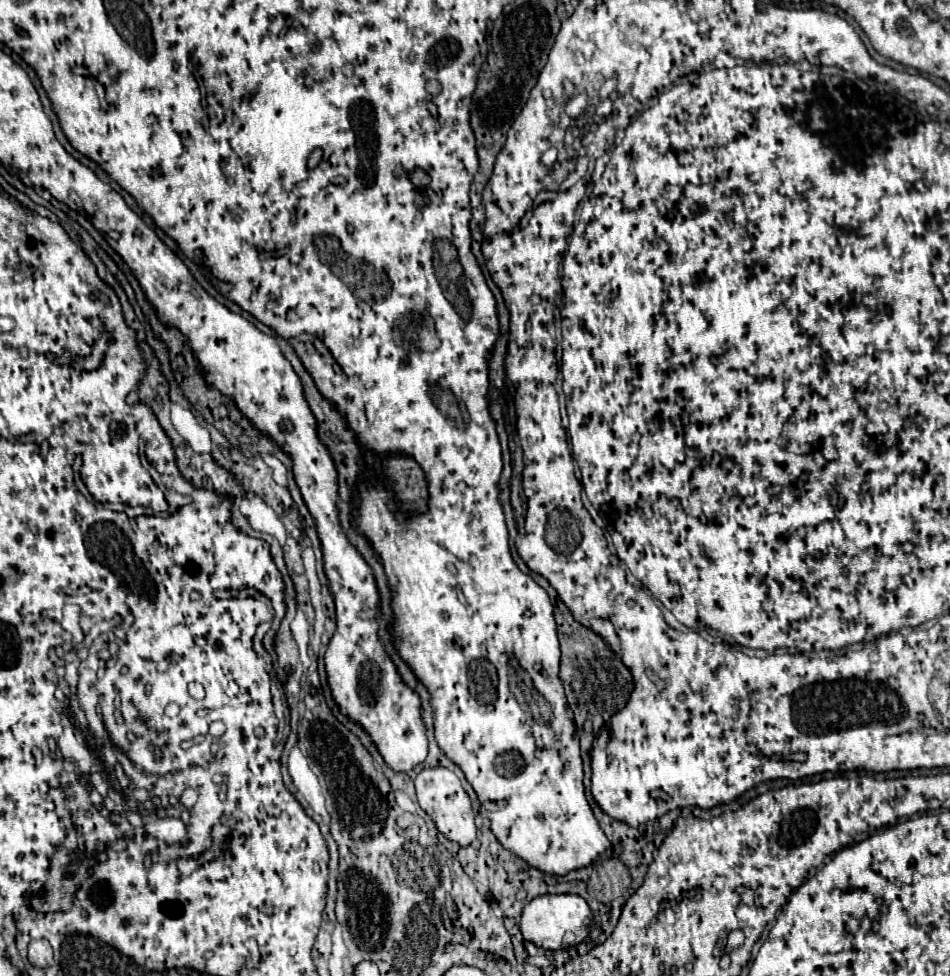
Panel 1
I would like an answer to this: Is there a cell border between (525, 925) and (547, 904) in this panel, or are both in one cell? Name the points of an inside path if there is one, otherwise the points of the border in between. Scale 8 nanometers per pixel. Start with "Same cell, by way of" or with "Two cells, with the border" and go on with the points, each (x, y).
Same cell, by way of (534, 913)

